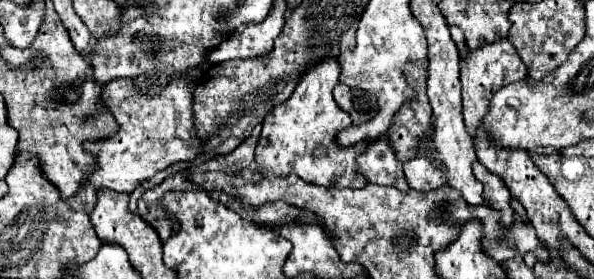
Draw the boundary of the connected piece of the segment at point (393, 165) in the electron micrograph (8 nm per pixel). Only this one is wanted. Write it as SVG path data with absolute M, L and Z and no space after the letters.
M387 139L369 143L367 149L357 155L357 173L371 183L395 185L399 189L403 189L405 183L401 161L395 157L395 149Z

